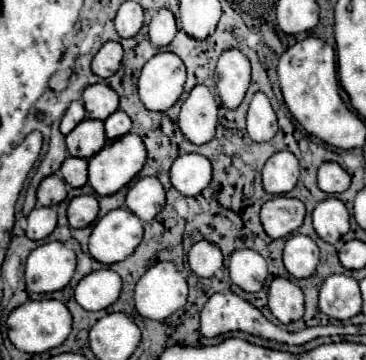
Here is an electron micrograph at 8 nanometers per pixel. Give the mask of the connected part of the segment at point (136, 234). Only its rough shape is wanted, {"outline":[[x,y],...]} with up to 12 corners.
{"outline":[[128,208],[110,210],[90,234],[90,256],[114,264],[144,236]]}

